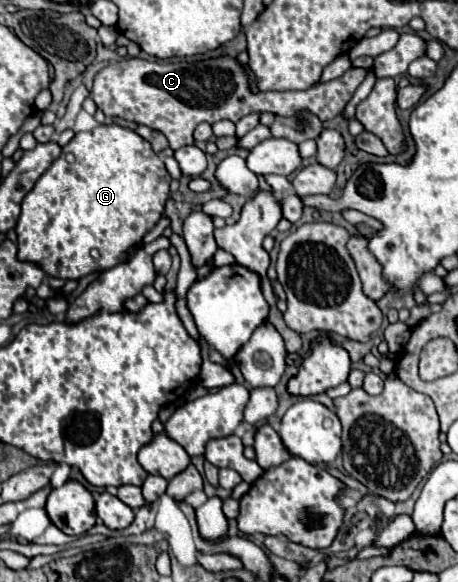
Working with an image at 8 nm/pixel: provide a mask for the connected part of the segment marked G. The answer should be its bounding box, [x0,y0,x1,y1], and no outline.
[16,123,172,279]

